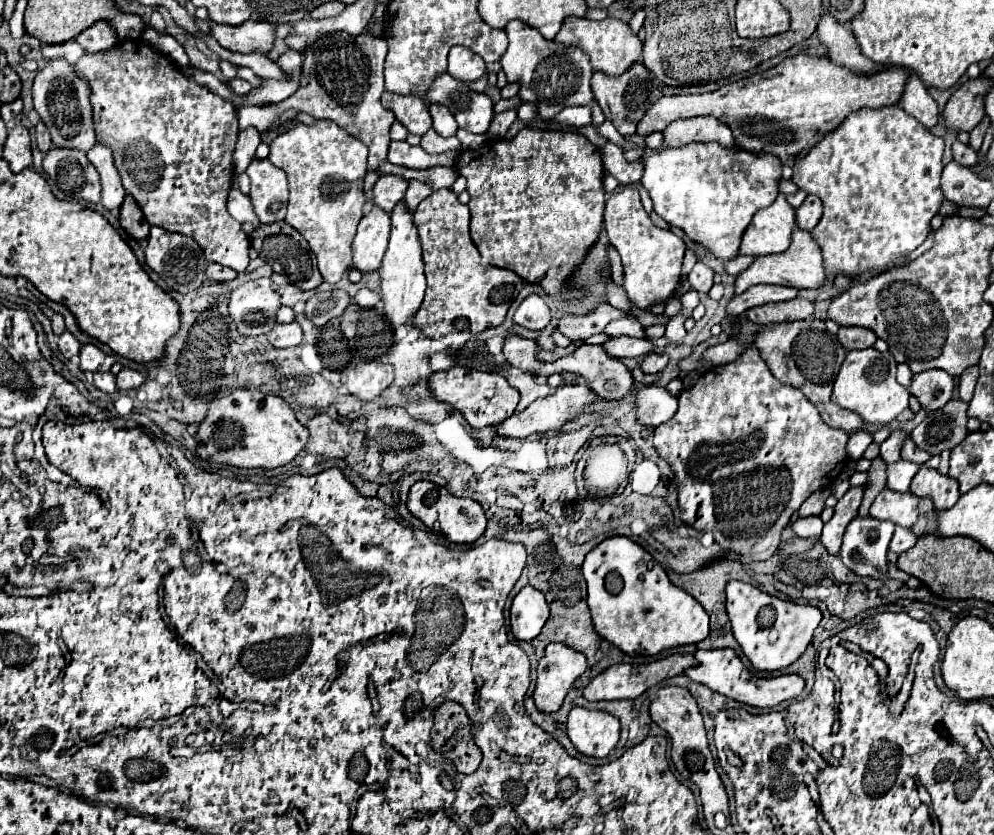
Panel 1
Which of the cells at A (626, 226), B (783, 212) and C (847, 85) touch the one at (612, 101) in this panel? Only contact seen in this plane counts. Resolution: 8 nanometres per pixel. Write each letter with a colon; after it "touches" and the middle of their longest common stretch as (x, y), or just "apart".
A: apart
B: apart
C: touches (642, 116)

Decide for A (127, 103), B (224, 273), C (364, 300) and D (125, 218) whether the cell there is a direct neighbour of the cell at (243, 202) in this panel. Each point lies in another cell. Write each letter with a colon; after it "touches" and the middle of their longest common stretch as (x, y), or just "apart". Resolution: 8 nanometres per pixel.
A: touches (228, 211)
B: apart
C: apart
D: apart

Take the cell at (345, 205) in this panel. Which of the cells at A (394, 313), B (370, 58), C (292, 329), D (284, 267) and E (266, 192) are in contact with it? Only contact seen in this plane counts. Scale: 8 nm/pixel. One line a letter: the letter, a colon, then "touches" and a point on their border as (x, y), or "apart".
A: apart
B: touches (351, 135)
C: apart
D: touches (308, 246)
E: touches (287, 181)

